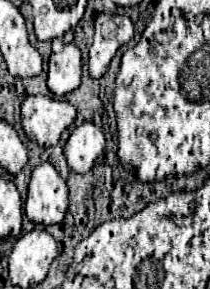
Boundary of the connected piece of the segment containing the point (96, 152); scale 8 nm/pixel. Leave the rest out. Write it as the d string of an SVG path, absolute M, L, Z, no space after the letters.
M86 121L70 133L64 145L64 155L72 171L88 173L104 151L104 133L94 123Z

